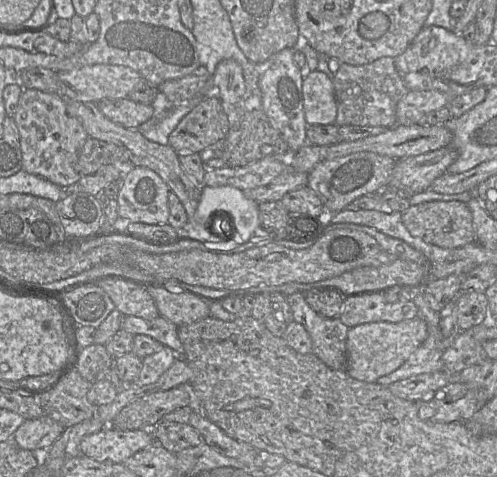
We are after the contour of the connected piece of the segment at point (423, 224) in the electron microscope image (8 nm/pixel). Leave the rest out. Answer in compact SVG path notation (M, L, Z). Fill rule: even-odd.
M431 201L410 207L402 214L409 233L424 242L441 248L459 248L476 241L473 216L467 204L460 201Z

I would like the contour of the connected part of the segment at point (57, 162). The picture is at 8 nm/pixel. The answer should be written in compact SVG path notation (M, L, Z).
M24 89L13 118L19 131L24 171L43 177L62 188L80 180L76 163L89 136L81 123L67 113L66 100L60 94Z

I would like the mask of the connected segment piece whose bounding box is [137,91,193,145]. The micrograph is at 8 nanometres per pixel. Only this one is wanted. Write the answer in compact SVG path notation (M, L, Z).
M159 91L152 106L154 115L137 130L152 142L168 145L171 132L193 107L185 104L170 105L166 96Z

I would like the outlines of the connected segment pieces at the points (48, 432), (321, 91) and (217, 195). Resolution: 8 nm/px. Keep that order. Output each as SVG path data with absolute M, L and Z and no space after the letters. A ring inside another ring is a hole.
M47 415L26 419L14 433L13 442L30 451L50 448L65 429L63 425Z
M311 71L302 83L305 120L310 125L335 124L337 102L332 80L323 72Z
M229 185L218 187L201 186L201 196L197 210L192 218L188 218L185 231L181 237L189 237L203 243L217 244L228 242L232 250L243 243L249 242L258 232L263 232L260 231L259 225L259 204L249 198L244 191ZM213 213L213 225L211 226L211 232L209 232L210 218ZM219 222L223 222L223 224L219 224ZM219 227L225 232L223 236L228 234L229 237L222 237Z

